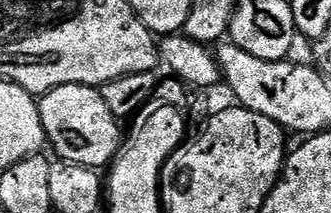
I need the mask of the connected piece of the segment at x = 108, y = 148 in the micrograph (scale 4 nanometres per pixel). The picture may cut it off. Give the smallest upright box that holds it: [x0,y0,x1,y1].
[39,83,122,169]

